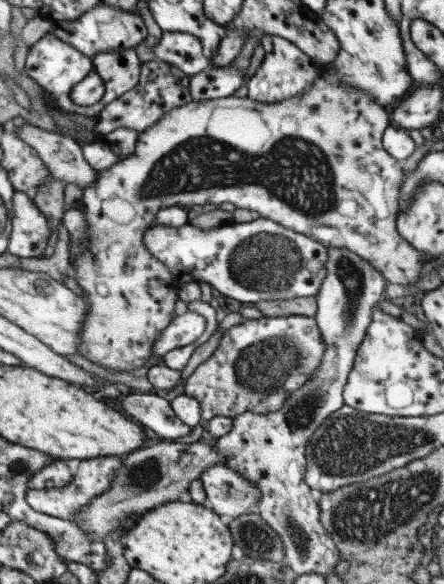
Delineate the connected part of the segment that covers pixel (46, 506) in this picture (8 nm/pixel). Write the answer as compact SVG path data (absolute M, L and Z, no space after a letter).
M93 458L93 460L81 460L77 474L71 476L69 482L61 484L61 486L53 486L53 488L41 488L41 490L27 490L25 498L27 504L47 516L55 516L61 520L71 520L73 514L87 506L95 496L99 496L99 492L103 492L105 488L109 488L109 482L115 478L115 470L121 466L123 458Z

